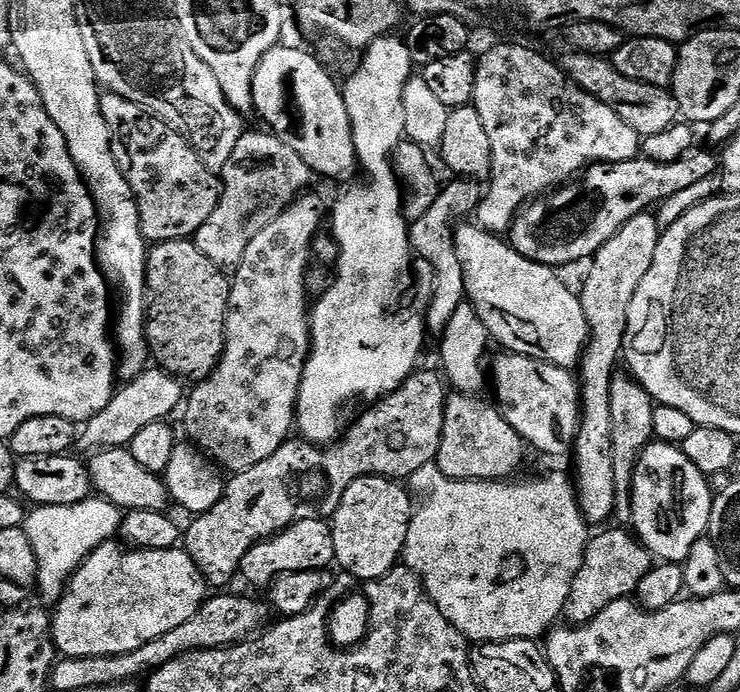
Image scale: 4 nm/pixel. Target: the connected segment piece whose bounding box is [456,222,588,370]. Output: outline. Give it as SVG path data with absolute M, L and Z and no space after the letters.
M464 222L456 230L456 253L462 264L464 290L480 320L486 326L489 337L501 344L501 349L533 356L554 366L575 369L588 347L588 323L582 310L582 302L575 291L564 285L557 269L551 264L539 264L512 248L507 239L488 232L475 222Z

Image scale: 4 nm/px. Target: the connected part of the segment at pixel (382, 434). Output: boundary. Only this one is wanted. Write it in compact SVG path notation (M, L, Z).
M413 372L398 390L365 407L368 409L357 418L356 424L349 428L347 425L346 431L335 442L327 446L309 446L299 439L290 438L274 454L270 454L266 462L258 462L258 466L250 466L250 470L235 473L225 483L222 498L218 498L216 505L199 513L193 519L196 521L182 532L182 547L190 554L194 566L200 568L204 583L216 590L227 589L224 587L232 579L237 579L242 558L255 544L269 540L301 519L300 500L312 511L309 513L313 517L330 518L338 510L338 502L342 502L342 494L346 494L350 482L358 482L358 478L367 476L385 476L404 482L407 476L422 471L427 464L429 467L435 461L442 442L442 422L450 395L445 377L436 372Z

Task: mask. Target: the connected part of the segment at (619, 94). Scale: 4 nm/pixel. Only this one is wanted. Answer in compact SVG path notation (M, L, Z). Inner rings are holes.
M569 51L569 56L562 60L562 67L568 74L568 78L582 89L586 94L598 98L630 130L637 132L640 137L660 136L663 132L668 132L681 119L680 107L676 101L676 96L667 88L650 86L646 82L634 82L634 78L626 78L614 70L611 59L603 56L591 56L585 52Z

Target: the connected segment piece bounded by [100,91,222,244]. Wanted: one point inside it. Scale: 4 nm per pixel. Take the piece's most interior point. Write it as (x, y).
(175, 192)

